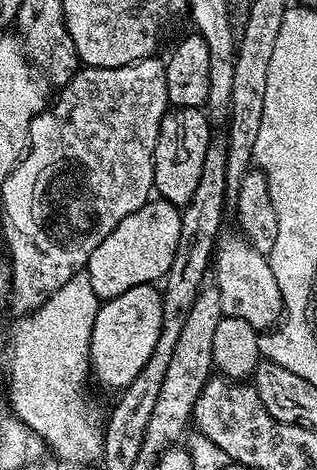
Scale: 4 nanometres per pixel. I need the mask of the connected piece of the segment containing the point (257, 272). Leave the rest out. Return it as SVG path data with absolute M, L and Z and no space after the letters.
M235 235L219 245L214 258L214 283L220 293L224 316L242 318L242 322L250 322L250 326L257 330L275 329L284 314L278 278L274 278L274 270L270 270L267 255L254 250L254 246L250 246L250 242L243 235Z

